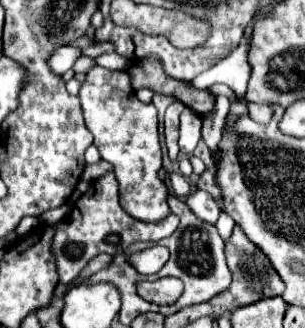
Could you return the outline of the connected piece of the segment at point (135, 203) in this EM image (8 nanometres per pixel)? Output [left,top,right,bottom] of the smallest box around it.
[77,65,171,223]

